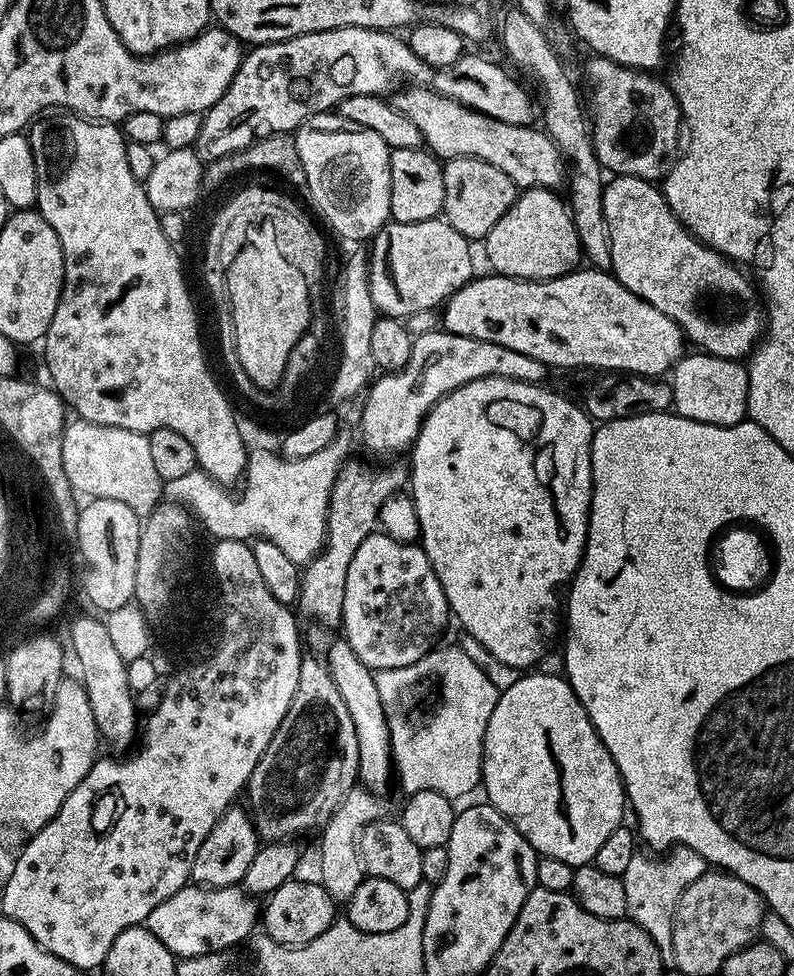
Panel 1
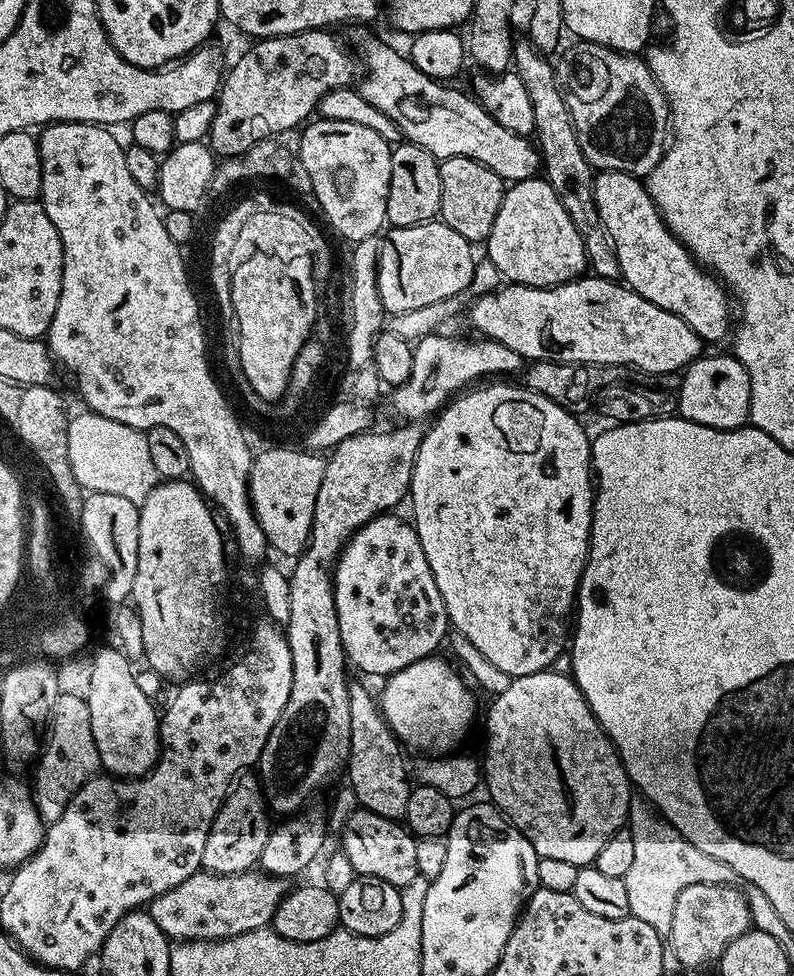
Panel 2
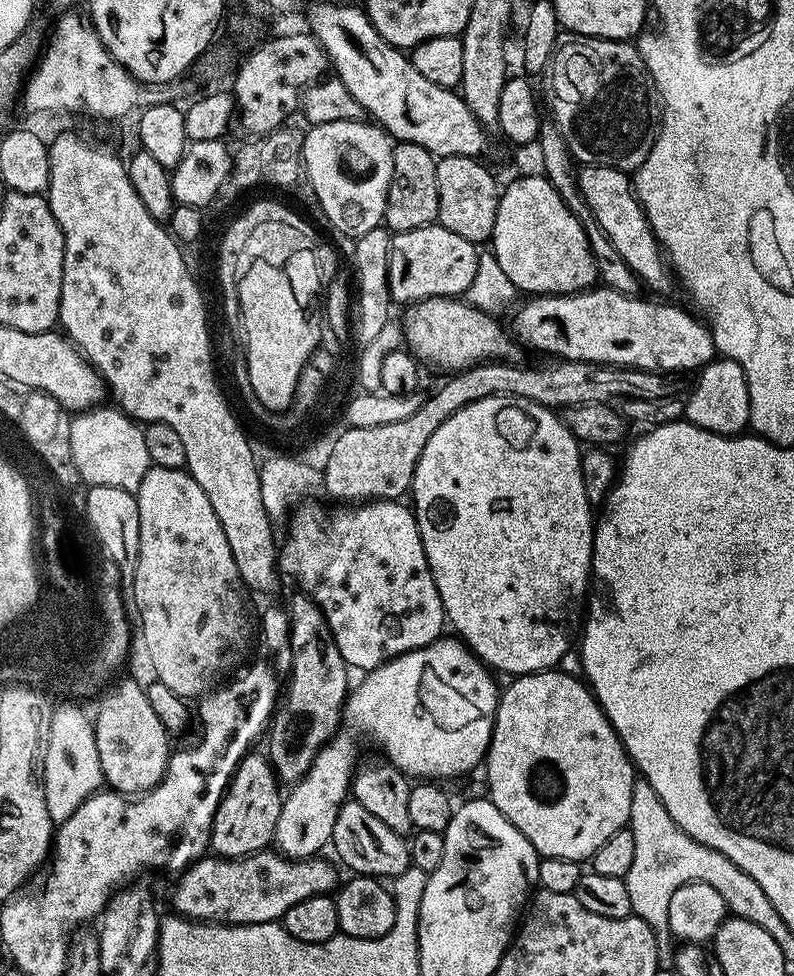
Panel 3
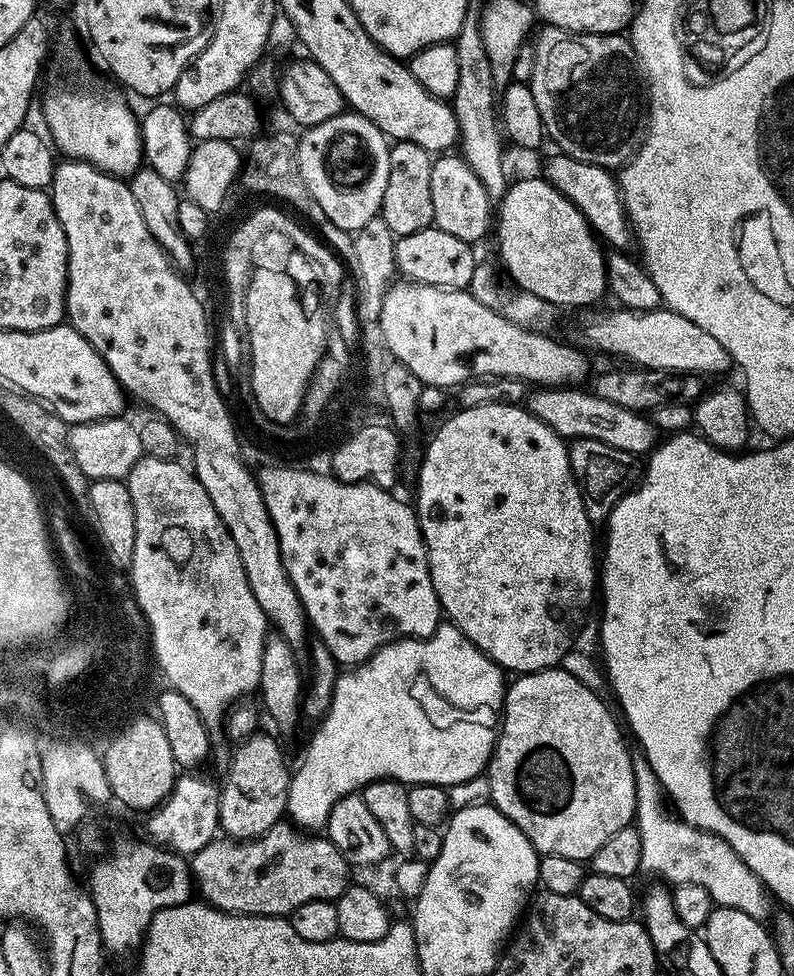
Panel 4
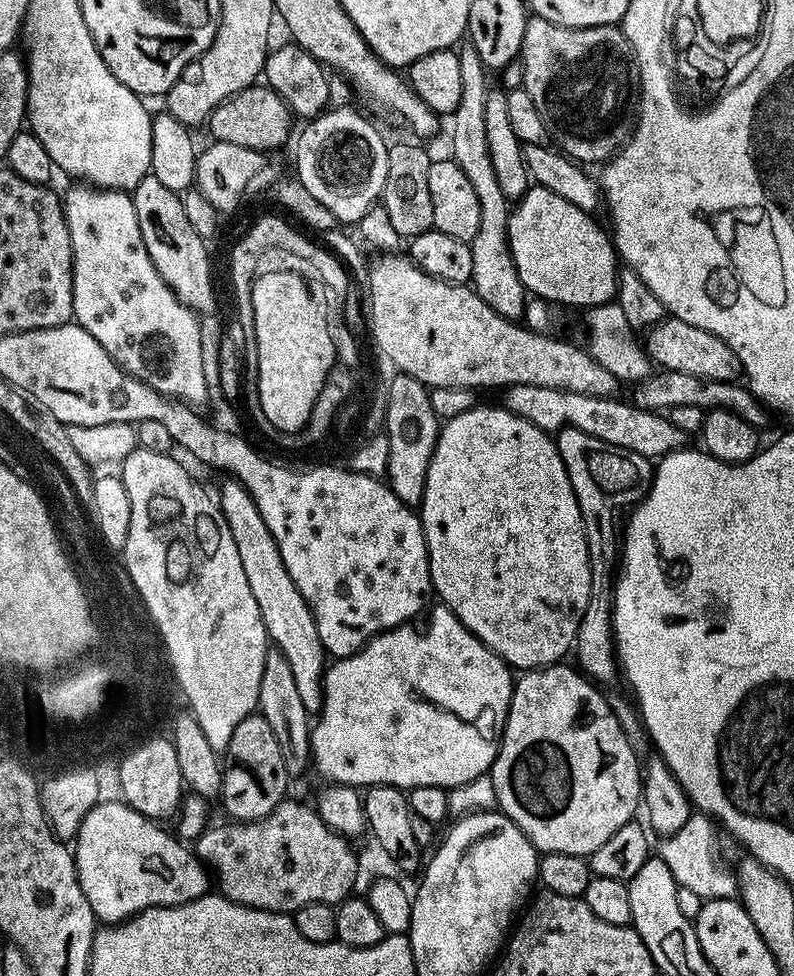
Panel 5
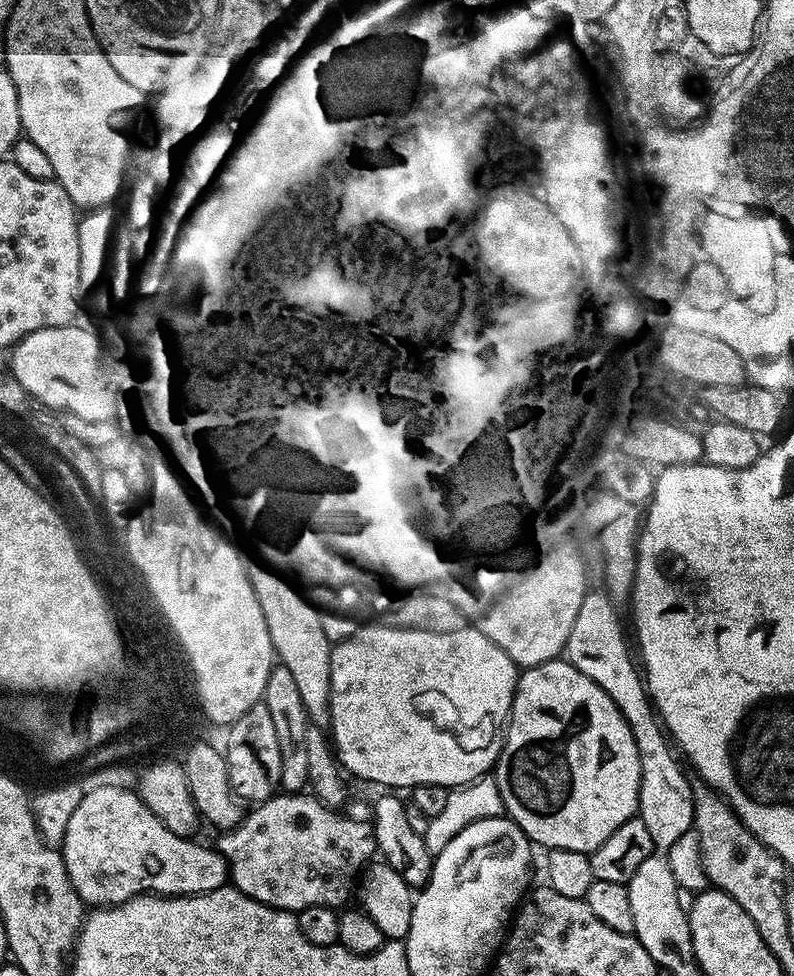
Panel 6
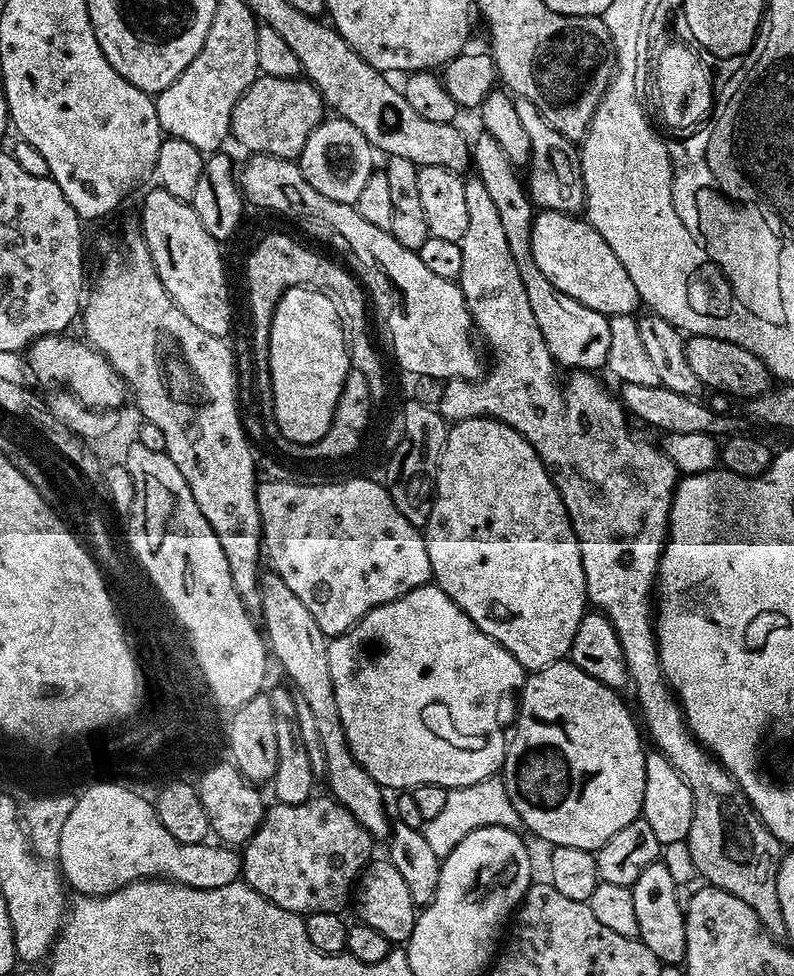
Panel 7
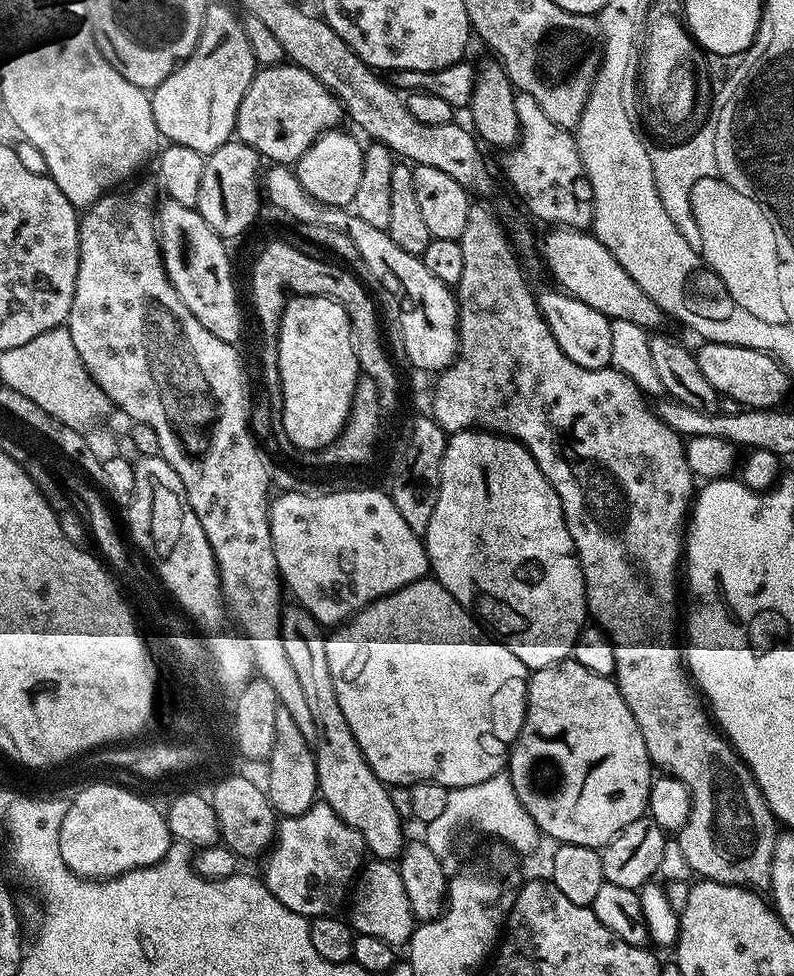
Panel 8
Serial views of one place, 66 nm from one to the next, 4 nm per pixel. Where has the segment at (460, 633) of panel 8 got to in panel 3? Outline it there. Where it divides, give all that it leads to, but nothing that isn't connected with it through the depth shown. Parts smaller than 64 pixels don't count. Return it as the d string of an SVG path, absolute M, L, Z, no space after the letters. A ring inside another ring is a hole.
M448 639L435 640L425 648L387 660L367 673L364 681L349 691L344 702L343 727L377 740L381 750L388 755L385 756L387 763L402 770L409 778L440 778L436 776L460 776L463 772L472 772L485 763L492 741L501 694L501 689L496 688L497 677L463 640ZM345 734L332 737L327 748L317 754L307 775L291 787L292 792L283 797L284 805L278 814L274 837L275 851L290 860L310 860L329 847L334 834L338 810L349 799L352 777L356 775L356 744Z

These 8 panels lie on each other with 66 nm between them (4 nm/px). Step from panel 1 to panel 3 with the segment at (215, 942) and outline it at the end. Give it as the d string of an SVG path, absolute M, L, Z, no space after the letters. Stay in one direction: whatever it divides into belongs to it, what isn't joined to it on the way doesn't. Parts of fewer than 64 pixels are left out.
M275 850L255 852L253 856L243 856L241 860L225 860L222 856L205 854L179 873L177 880L180 881L172 892L172 904L176 907L173 909L179 915L187 916L189 920L211 922L216 926L226 924L268 926L273 922L283 921L286 910L290 910L290 906L298 906L298 902L311 896L327 896L337 887L337 865L331 859L330 861L324 859L290 860Z

